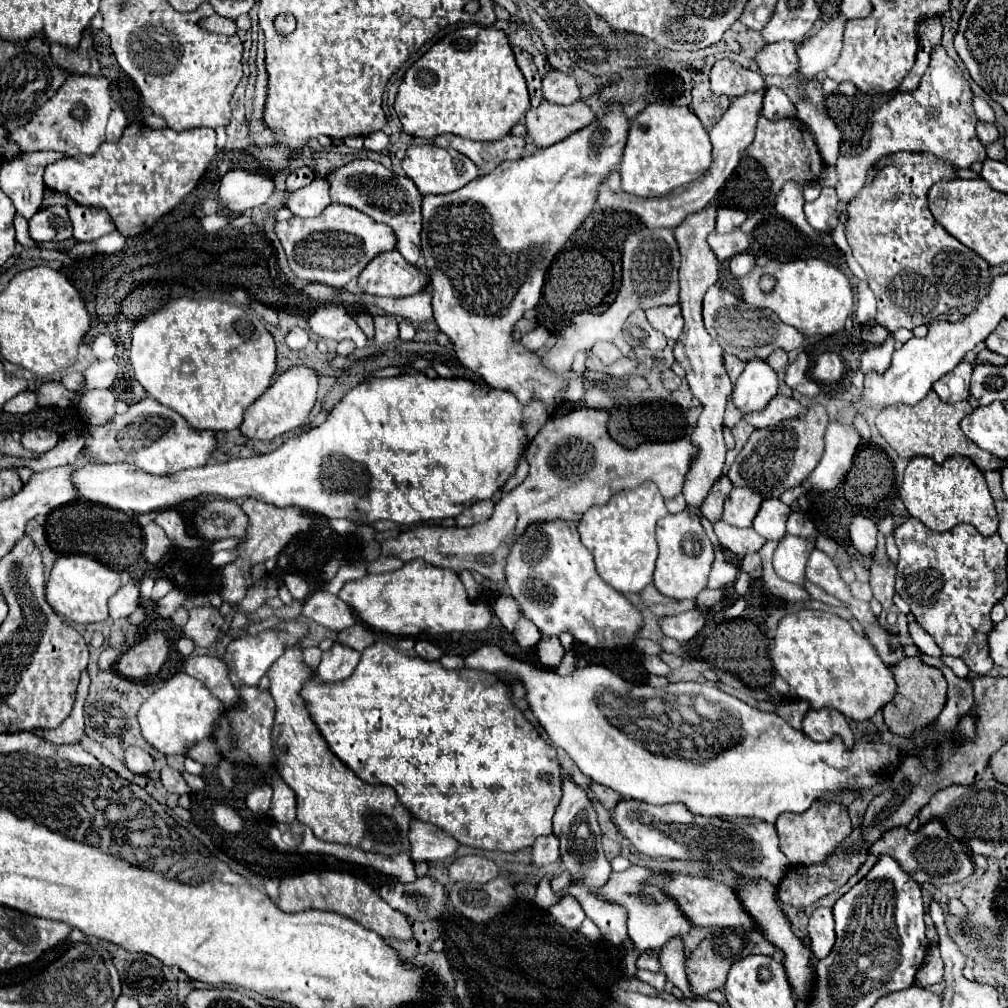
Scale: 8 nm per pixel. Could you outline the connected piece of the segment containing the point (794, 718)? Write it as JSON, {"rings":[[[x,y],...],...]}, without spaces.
{"rings":[[[796,700],[790,704],[778,704],[776,706],[776,714],[780,718],[784,718],[792,728],[800,728],[800,722],[808,710],[810,710],[810,704],[804,700]]]}

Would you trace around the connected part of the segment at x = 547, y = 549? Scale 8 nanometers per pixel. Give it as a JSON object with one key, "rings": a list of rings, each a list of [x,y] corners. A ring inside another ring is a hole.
{"rings":[[[550,520],[550,522],[532,522],[514,542],[512,542],[512,548],[510,548],[510,554],[508,554],[508,560],[506,560],[506,582],[508,582],[508,590],[512,594],[512,598],[520,604],[520,608],[524,610],[526,618],[530,618],[538,630],[544,634],[544,636],[560,636],[562,632],[570,632],[578,642],[584,642],[588,646],[602,646],[602,648],[616,648],[616,646],[626,646],[626,644],[632,644],[634,642],[634,634],[636,630],[640,628],[642,624],[642,616],[640,612],[620,594],[616,592],[612,586],[608,586],[596,572],[596,564],[594,564],[594,556],[590,554],[590,550],[580,542],[580,536],[578,536],[578,524],[574,520]]]}

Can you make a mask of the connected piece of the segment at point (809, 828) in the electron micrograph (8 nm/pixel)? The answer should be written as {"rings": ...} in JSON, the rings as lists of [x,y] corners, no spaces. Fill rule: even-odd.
{"rings":[[[816,802],[804,814],[780,814],[776,820],[776,830],[780,836],[780,848],[790,850],[790,862],[796,866],[822,864],[852,832],[848,810],[836,802]],[[796,858],[796,860],[792,860]]]}

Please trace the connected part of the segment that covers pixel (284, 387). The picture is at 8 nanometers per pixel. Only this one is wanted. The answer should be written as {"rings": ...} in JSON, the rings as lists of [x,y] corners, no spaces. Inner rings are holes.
{"rings":[[[294,366],[286,372],[282,372],[276,382],[248,408],[244,414],[244,422],[240,426],[242,432],[246,432],[250,438],[258,440],[272,440],[288,430],[294,430],[304,424],[308,418],[318,392],[318,372],[308,366]]]}

